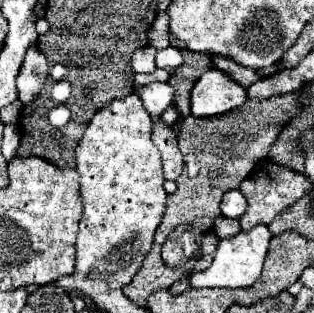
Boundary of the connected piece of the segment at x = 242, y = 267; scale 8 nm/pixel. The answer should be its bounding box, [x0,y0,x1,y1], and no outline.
[189,226,271,288]

